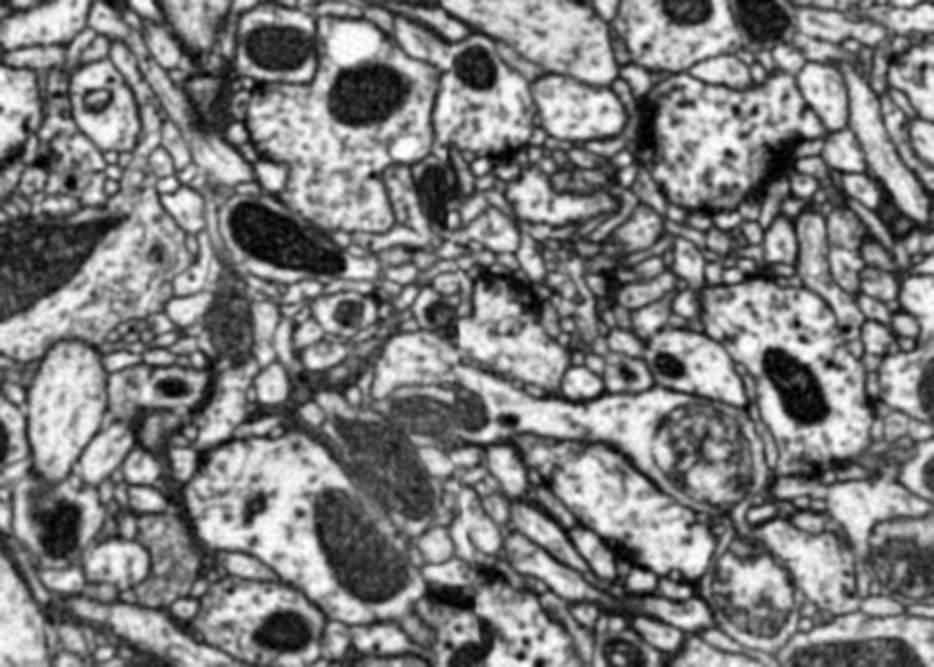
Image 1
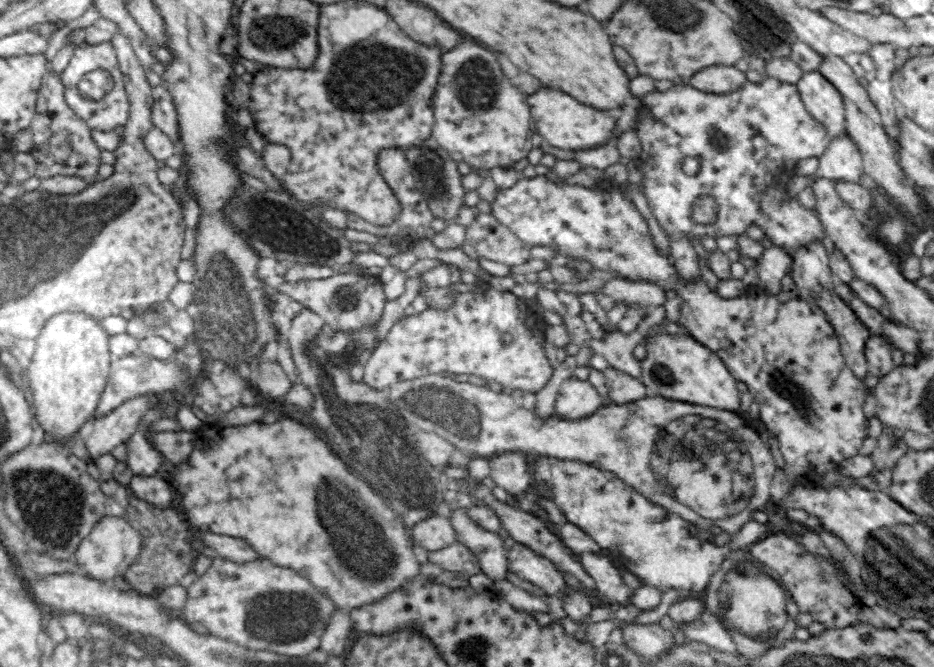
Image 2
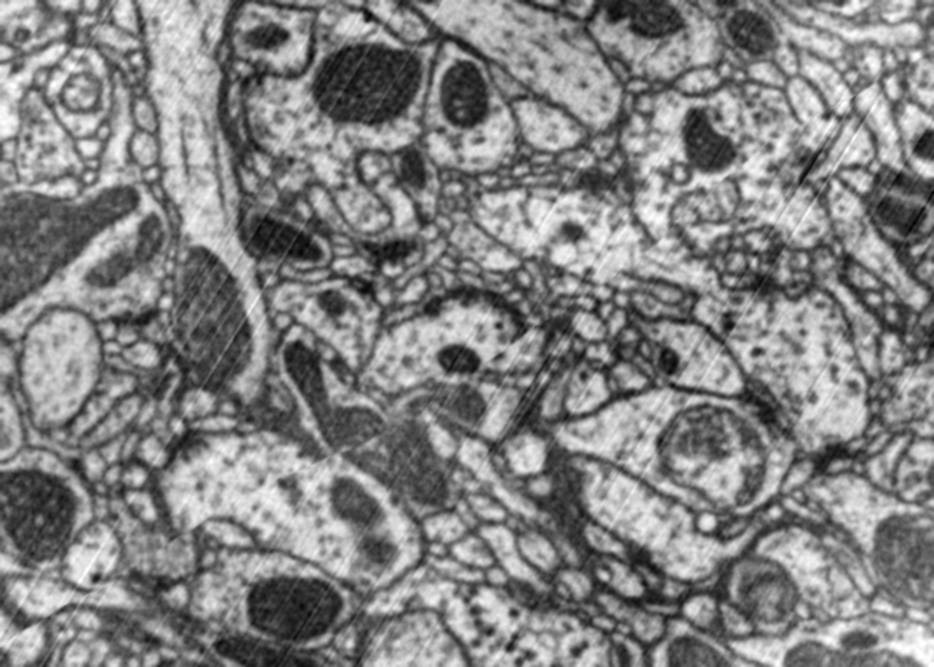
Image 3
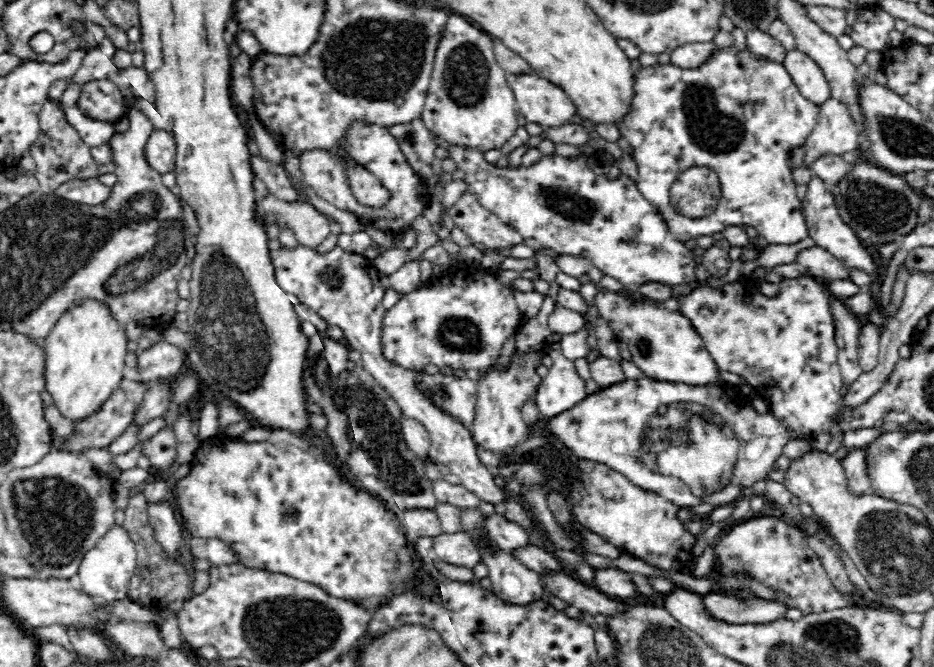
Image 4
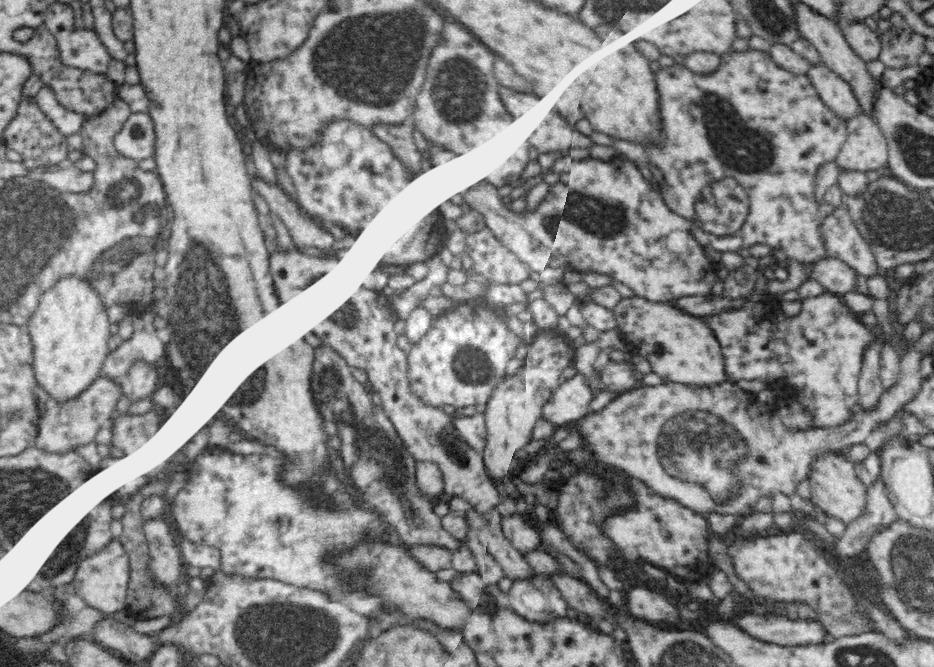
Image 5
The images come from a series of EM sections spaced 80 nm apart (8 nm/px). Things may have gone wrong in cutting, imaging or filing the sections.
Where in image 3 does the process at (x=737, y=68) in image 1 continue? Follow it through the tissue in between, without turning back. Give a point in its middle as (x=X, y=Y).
(x=701, y=82)

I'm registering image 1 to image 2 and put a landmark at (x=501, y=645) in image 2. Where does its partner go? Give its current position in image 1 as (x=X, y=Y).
(x=500, y=631)

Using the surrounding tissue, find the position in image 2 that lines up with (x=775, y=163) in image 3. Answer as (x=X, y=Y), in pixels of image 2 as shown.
(x=763, y=171)

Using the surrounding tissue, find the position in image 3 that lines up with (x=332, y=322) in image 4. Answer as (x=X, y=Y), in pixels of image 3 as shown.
(x=329, y=344)

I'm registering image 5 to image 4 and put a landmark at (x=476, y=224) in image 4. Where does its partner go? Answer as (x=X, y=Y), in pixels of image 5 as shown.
(x=490, y=260)

